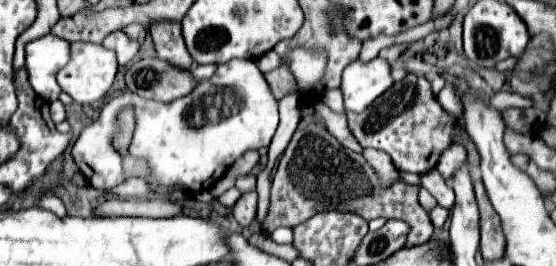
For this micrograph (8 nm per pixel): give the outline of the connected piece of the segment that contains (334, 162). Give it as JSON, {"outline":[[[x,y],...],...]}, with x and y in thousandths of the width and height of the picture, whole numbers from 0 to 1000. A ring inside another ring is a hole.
{"outline":[[[549,477],[545,492],[531,492],[523,538],[516,545],[513,575],[502,598],[502,628],[491,658],[491,695],[487,695],[487,778],[484,808],[473,831],[469,861],[473,876],[487,876],[498,853],[531,853],[545,838],[549,823],[563,816],[574,793],[624,793],[653,816],[656,831],[692,816],[692,823],[725,823],[739,868],[732,883],[732,921],[761,921],[775,898],[779,883],[779,838],[768,808],[768,793],[754,771],[754,695],[732,695],[732,688],[707,688],[703,703],[689,703],[682,688],[682,665],[674,658],[671,628],[653,598],[649,575],[631,575],[624,568],[603,515],[595,515],[592,492],[559,492],[563,477]]]}

